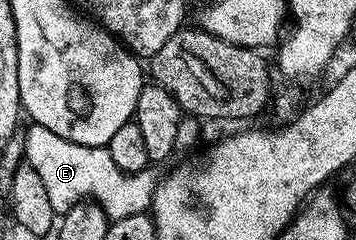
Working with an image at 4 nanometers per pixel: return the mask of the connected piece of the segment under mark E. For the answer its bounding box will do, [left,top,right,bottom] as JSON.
[23,124,159,222]

